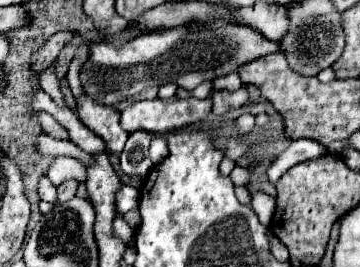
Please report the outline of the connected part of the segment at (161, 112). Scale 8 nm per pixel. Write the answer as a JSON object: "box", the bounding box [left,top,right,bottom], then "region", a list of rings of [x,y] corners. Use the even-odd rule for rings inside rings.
{"box":[121,99,211,135],"region":[[[153,99],[133,101],[121,111],[121,127],[127,133],[147,131],[151,135],[167,135],[189,123],[201,121],[211,113],[211,99]]]}

